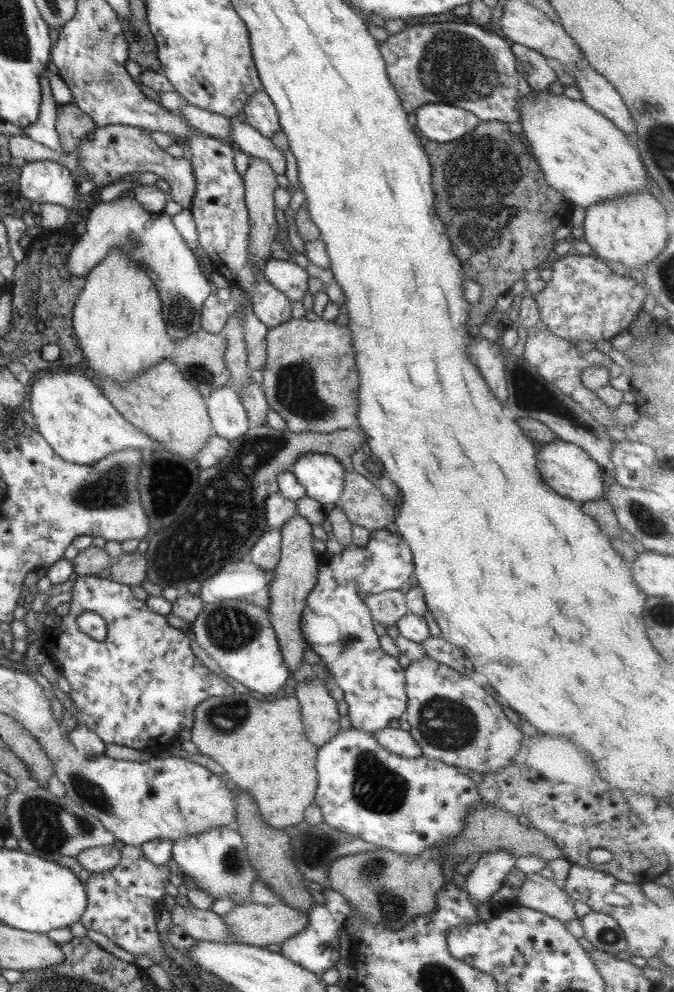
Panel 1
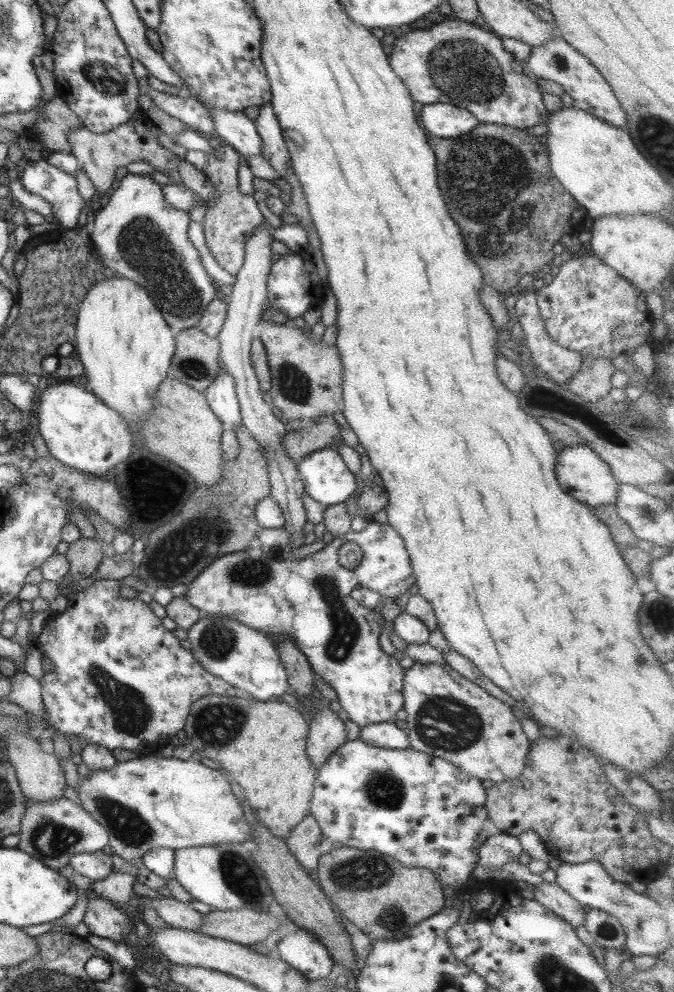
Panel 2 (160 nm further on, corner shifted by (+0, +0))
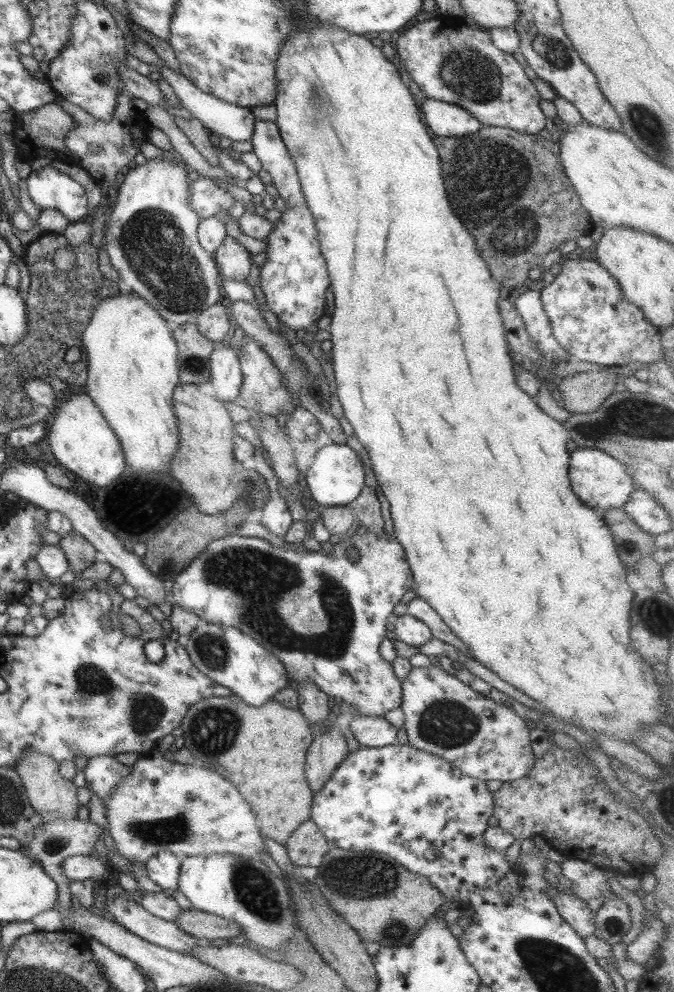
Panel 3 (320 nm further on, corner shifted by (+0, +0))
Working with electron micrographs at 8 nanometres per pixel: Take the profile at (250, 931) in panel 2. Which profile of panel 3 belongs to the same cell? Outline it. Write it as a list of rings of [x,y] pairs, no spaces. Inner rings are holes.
[[[193,907],[180,909],[179,914],[172,921],[179,930],[199,940],[224,940],[240,934],[237,923]]]

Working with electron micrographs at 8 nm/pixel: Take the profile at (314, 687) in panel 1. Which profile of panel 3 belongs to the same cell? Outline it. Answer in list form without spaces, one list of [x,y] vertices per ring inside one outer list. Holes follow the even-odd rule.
[[[324,726],[319,738],[312,740],[305,756],[305,776],[312,794],[323,788],[347,754],[346,742],[339,729]]]

